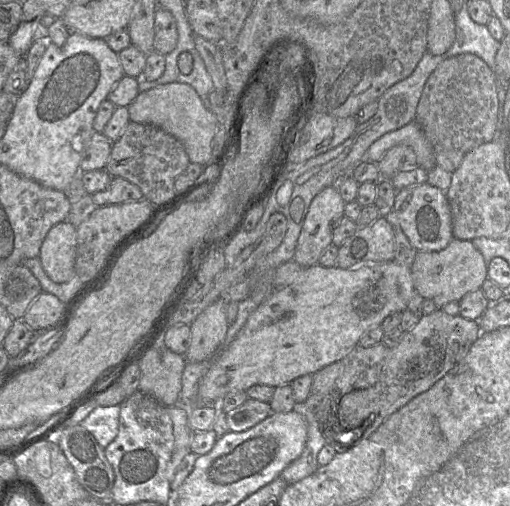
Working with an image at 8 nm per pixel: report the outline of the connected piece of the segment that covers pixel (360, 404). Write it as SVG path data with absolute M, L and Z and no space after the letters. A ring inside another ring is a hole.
M354 390L340 400L338 420L343 431L360 427L371 414L371 400L367 400L361 390Z

